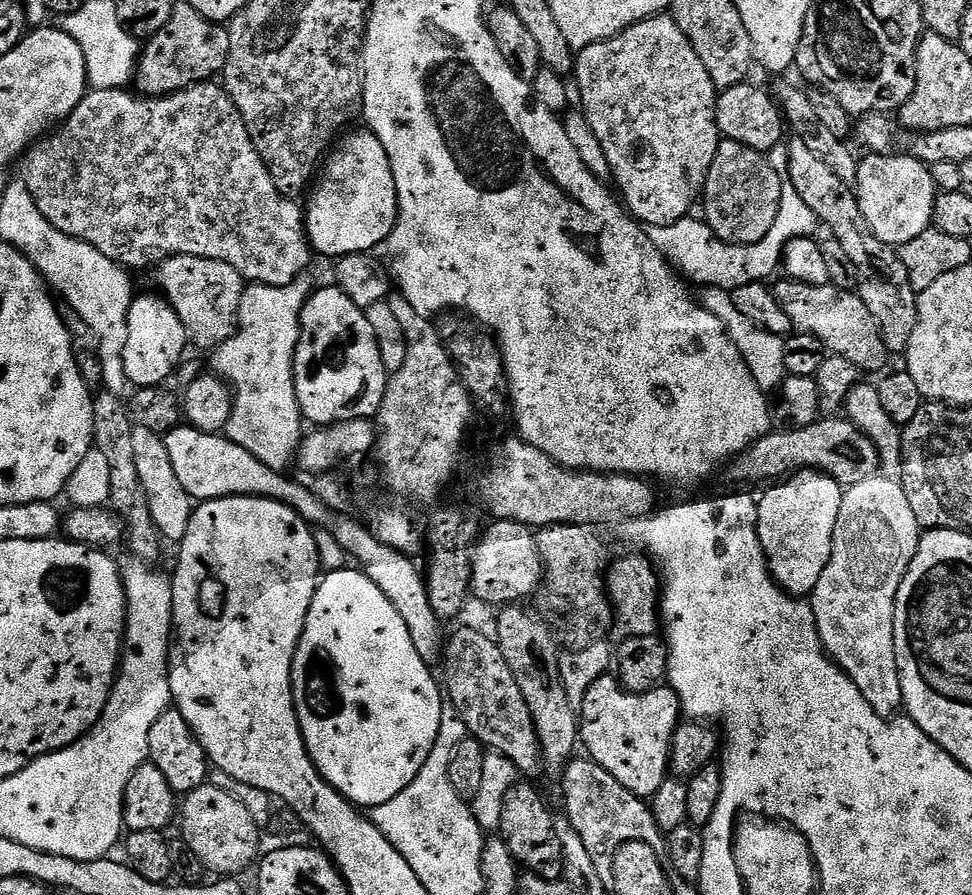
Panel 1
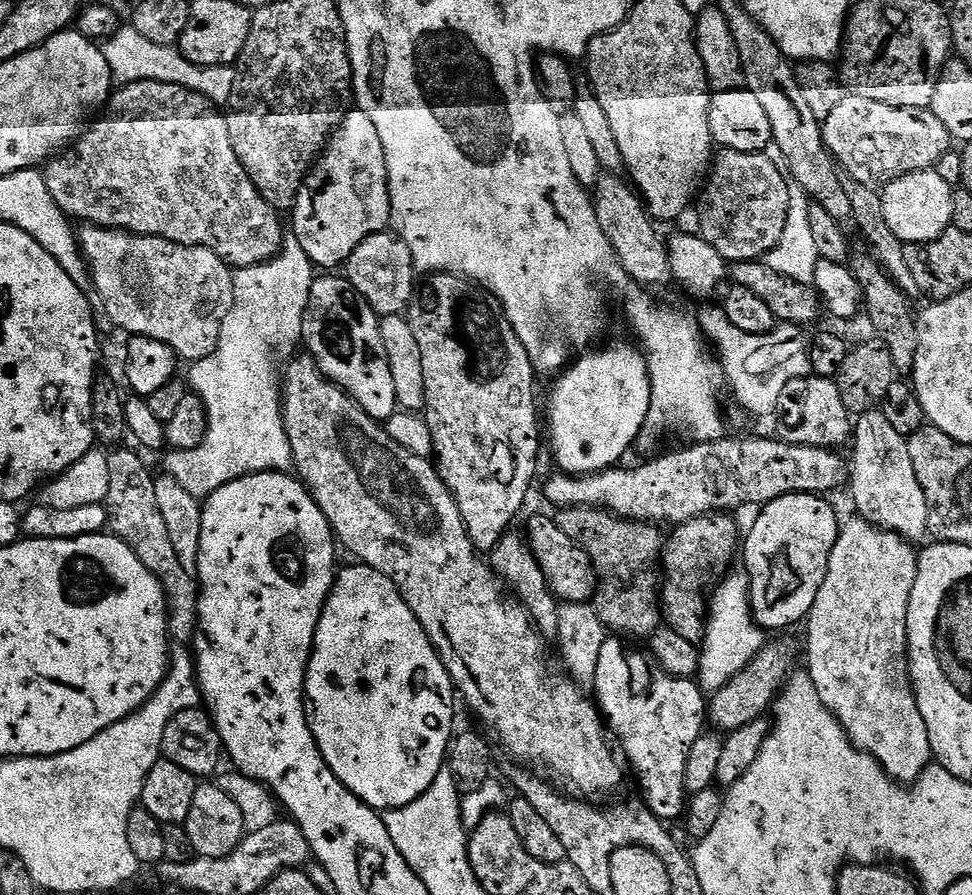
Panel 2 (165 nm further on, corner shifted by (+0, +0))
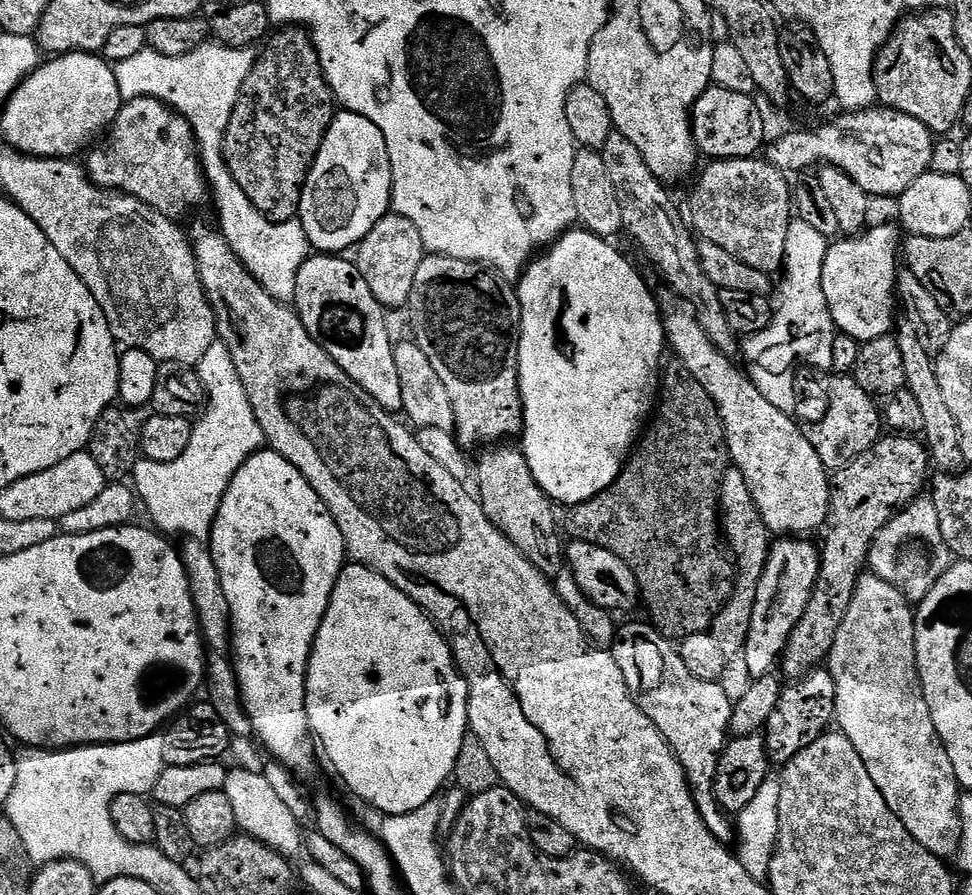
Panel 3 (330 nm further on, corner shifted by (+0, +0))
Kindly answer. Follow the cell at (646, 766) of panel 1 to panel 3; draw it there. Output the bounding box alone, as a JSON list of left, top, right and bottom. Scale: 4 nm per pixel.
[610,623,734,842]

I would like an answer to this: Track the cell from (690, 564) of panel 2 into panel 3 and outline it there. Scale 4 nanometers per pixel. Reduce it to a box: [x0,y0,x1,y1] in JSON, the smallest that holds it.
[710,466,770,658]

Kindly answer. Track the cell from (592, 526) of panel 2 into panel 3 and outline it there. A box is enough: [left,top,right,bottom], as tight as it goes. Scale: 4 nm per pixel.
[568,370,736,642]

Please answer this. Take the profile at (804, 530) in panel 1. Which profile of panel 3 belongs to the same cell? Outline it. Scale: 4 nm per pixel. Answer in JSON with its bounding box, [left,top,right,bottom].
[742,538,820,677]

